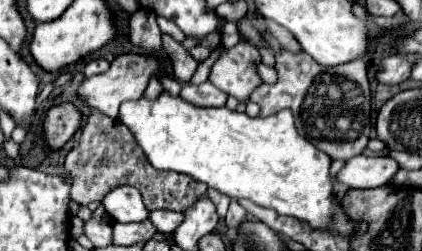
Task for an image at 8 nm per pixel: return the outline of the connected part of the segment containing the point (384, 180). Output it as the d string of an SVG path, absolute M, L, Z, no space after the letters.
M357 155L347 161L347 165L339 171L337 179L351 189L369 189L387 185L395 173L399 171L399 163L385 155L385 157L365 157Z

